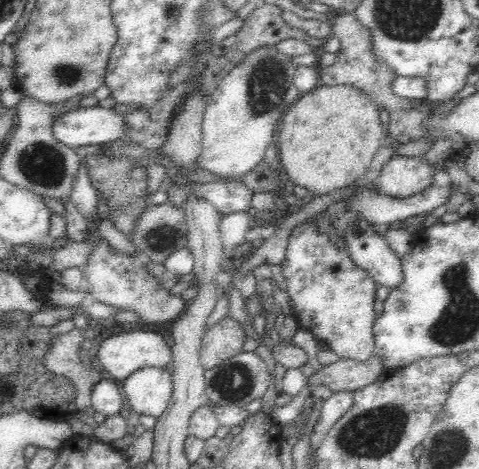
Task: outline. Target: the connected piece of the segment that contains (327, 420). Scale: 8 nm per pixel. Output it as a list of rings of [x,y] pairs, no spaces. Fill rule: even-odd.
[[[353,391],[333,392],[331,397],[323,400],[323,407],[316,424],[311,428],[309,439],[312,448],[320,446],[327,432],[338,419],[352,406]]]

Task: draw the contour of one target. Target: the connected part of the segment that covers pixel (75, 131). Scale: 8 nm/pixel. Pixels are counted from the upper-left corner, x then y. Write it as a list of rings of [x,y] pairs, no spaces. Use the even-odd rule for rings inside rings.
[[[98,105],[77,107],[52,122],[52,133],[60,143],[72,147],[100,145],[108,140],[125,139],[128,124],[120,112]]]

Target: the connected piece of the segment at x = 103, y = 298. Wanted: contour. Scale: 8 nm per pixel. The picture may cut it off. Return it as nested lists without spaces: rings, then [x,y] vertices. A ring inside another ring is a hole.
[[[102,239],[89,257],[90,262],[84,267],[88,272],[89,299],[138,312],[140,325],[141,322],[146,324],[154,322],[164,326],[164,322],[172,322],[185,311],[187,300],[182,299],[180,295],[171,296],[168,291],[162,290],[160,284],[154,280],[154,276],[150,276],[146,270],[142,269],[143,262],[147,261],[143,256],[139,255],[133,260],[128,256],[111,252],[106,240]]]

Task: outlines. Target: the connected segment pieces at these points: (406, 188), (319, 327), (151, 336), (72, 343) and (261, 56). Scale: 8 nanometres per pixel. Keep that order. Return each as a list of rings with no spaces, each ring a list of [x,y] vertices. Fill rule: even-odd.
[[[392,155],[382,168],[377,183],[386,195],[407,198],[422,192],[434,182],[434,169],[423,156]]]
[[[305,221],[296,226],[289,237],[285,260],[282,262],[282,272],[286,279],[286,292],[293,306],[294,317],[297,324],[305,330],[309,330],[316,338],[327,343],[329,350],[334,351],[340,359],[350,359],[356,362],[367,361],[373,356],[375,348],[372,324],[376,320],[374,312],[374,298],[376,298],[377,286],[370,280],[368,274],[351,262],[349,253],[342,248],[336,248],[330,238],[324,234],[319,236],[316,224],[307,224]]]
[[[134,328],[130,333],[122,333],[118,334],[118,336],[106,338],[98,346],[96,358],[98,358],[98,362],[100,362],[104,371],[117,382],[121,382],[138,368],[160,367],[164,369],[166,364],[171,362],[172,352],[171,348],[166,346],[166,342],[164,342],[164,338],[160,334]]]
[[[75,326],[54,342],[51,340],[52,348],[48,349],[43,358],[41,370],[69,378],[77,392],[75,403],[78,404],[78,410],[84,411],[91,406],[90,392],[92,386],[102,379],[102,372],[96,370],[89,360],[84,363],[78,359],[78,348],[82,344],[81,331]]]
[[[276,45],[252,51],[234,67],[217,87],[208,94],[202,112],[202,150],[196,167],[208,170],[222,181],[241,181],[241,178],[264,158],[271,144],[276,124],[291,104],[301,96],[293,83],[294,58],[276,49]]]

